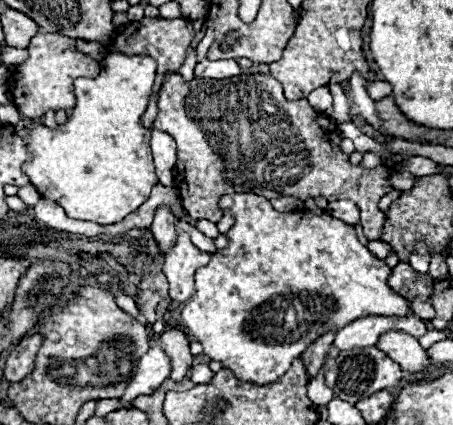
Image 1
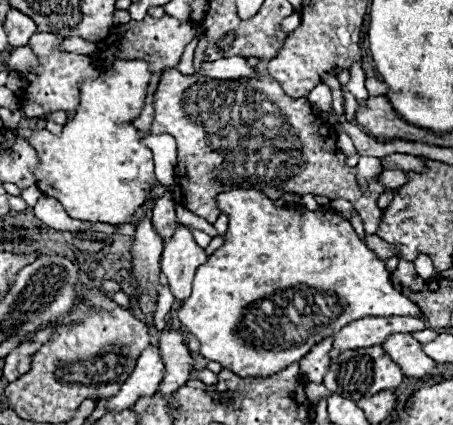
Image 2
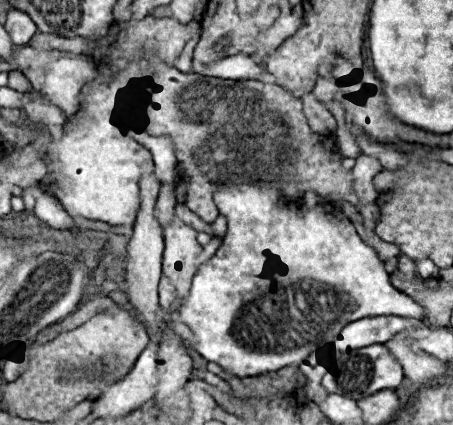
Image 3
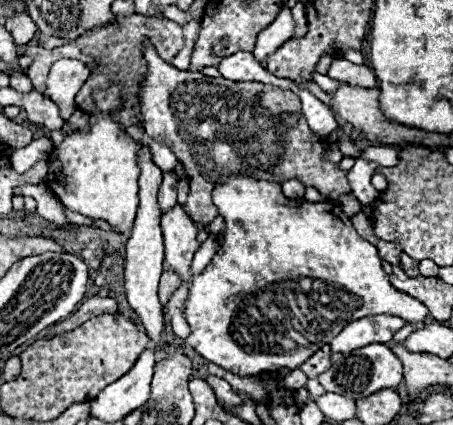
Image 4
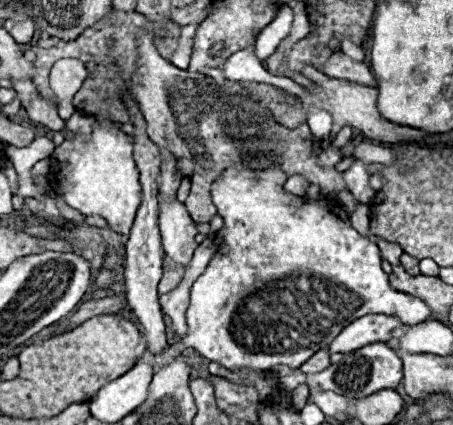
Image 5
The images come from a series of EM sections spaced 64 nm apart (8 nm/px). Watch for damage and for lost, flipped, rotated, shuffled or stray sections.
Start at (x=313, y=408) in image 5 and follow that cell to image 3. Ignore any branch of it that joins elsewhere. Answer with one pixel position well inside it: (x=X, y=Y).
(x=311, y=416)

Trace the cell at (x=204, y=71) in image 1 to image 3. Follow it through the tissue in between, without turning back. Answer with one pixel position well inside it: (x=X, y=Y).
(x=239, y=67)

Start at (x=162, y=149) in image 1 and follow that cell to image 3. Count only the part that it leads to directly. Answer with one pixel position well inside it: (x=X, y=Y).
(x=166, y=168)

